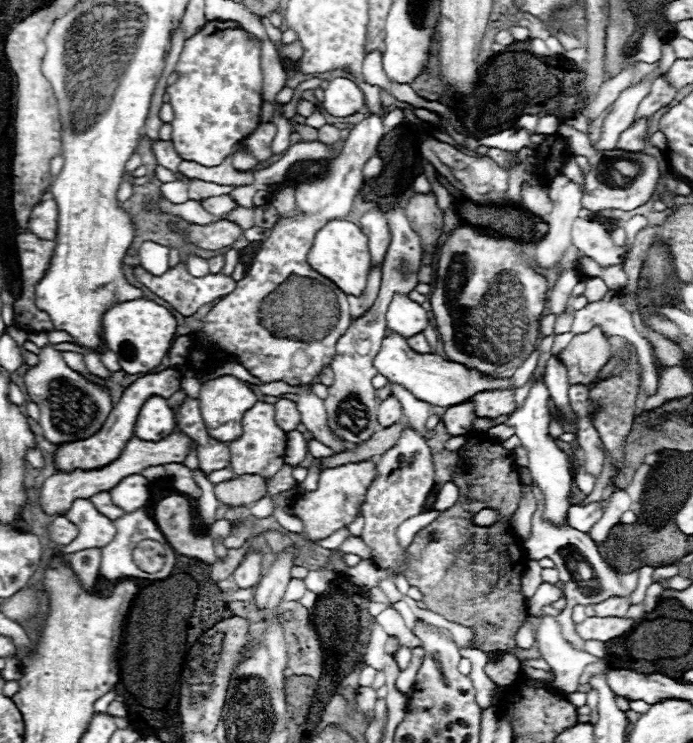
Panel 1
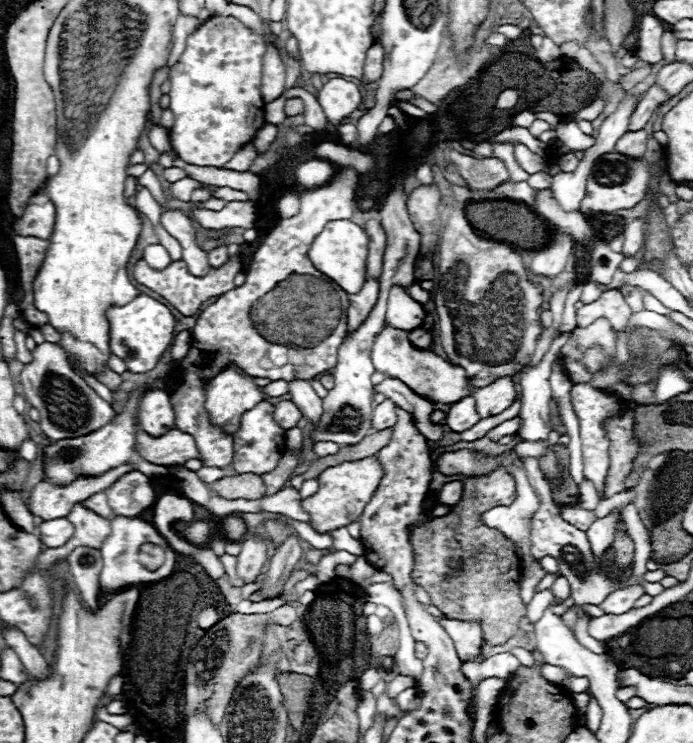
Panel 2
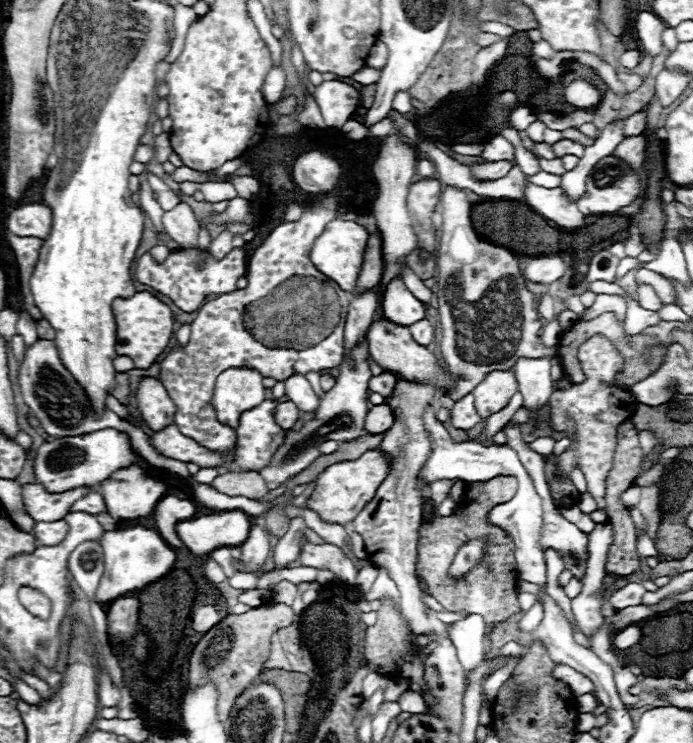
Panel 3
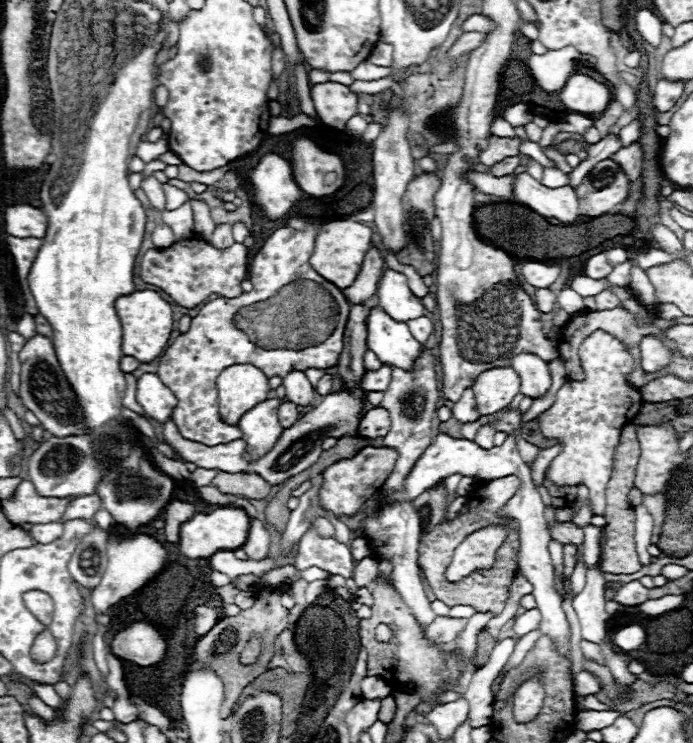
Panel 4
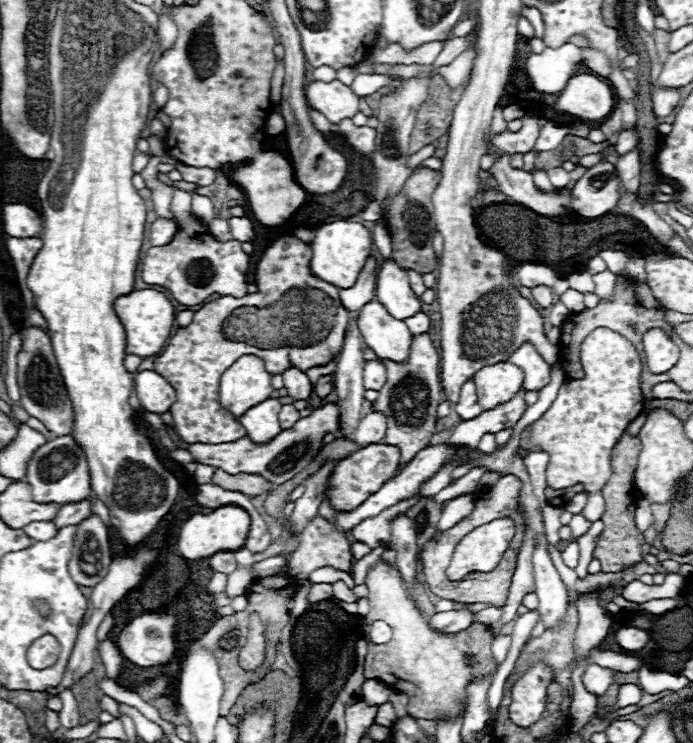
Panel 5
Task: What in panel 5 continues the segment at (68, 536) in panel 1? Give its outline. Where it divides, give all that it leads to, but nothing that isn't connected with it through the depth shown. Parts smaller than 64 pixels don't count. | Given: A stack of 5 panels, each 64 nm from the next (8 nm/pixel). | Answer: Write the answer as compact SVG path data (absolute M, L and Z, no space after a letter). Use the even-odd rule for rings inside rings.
M32 522L32 524L28 524L24 528L24 532L38 542L38 540L50 540L50 538L54 538L58 534L58 528L52 522Z

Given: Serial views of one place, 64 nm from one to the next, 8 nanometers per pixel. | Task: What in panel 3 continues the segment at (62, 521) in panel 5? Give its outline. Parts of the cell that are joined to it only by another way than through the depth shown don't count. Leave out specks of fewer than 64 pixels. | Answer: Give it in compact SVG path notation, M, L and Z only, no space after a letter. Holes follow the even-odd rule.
M90 492L86 498L80 498L72 504L72 510L82 510L82 512L90 512L90 514L100 514L100 512L106 512L106 504L104 504L104 498L100 492Z

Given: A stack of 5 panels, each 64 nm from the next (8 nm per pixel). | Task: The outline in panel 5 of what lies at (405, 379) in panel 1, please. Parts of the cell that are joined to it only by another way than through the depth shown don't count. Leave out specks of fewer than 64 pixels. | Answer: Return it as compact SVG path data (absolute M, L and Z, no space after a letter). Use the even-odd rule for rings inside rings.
M378 300L362 306L358 328L366 340L366 346L374 350L380 360L408 360L412 334L408 326L402 320L392 318Z

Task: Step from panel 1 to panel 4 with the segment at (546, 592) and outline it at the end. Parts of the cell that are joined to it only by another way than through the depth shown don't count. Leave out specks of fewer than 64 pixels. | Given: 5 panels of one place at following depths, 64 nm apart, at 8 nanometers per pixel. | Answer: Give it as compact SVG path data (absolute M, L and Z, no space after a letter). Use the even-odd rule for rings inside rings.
M538 608L526 610L522 616L516 618L516 622L514 622L514 632L522 638L524 634L536 630L538 624L540 624L540 620L542 620L542 616L540 616L540 610L538 610Z

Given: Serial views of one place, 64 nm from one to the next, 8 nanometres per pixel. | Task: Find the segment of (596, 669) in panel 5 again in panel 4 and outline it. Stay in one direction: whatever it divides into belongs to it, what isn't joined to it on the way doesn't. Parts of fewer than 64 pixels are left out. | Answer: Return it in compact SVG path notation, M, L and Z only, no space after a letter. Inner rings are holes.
M578 672L578 674L572 674L572 684L574 684L576 694L582 694L582 696L600 692L600 684L598 684L598 680L596 680L590 672Z

